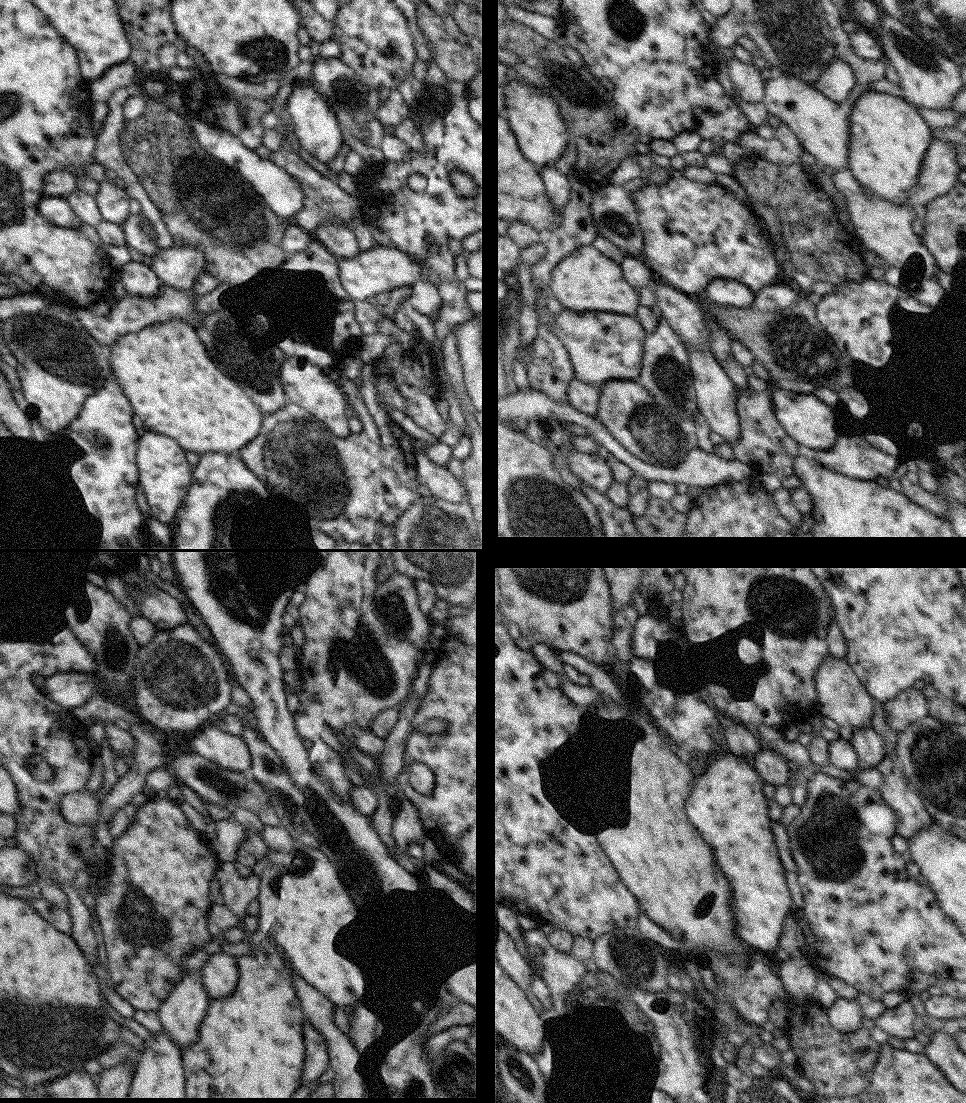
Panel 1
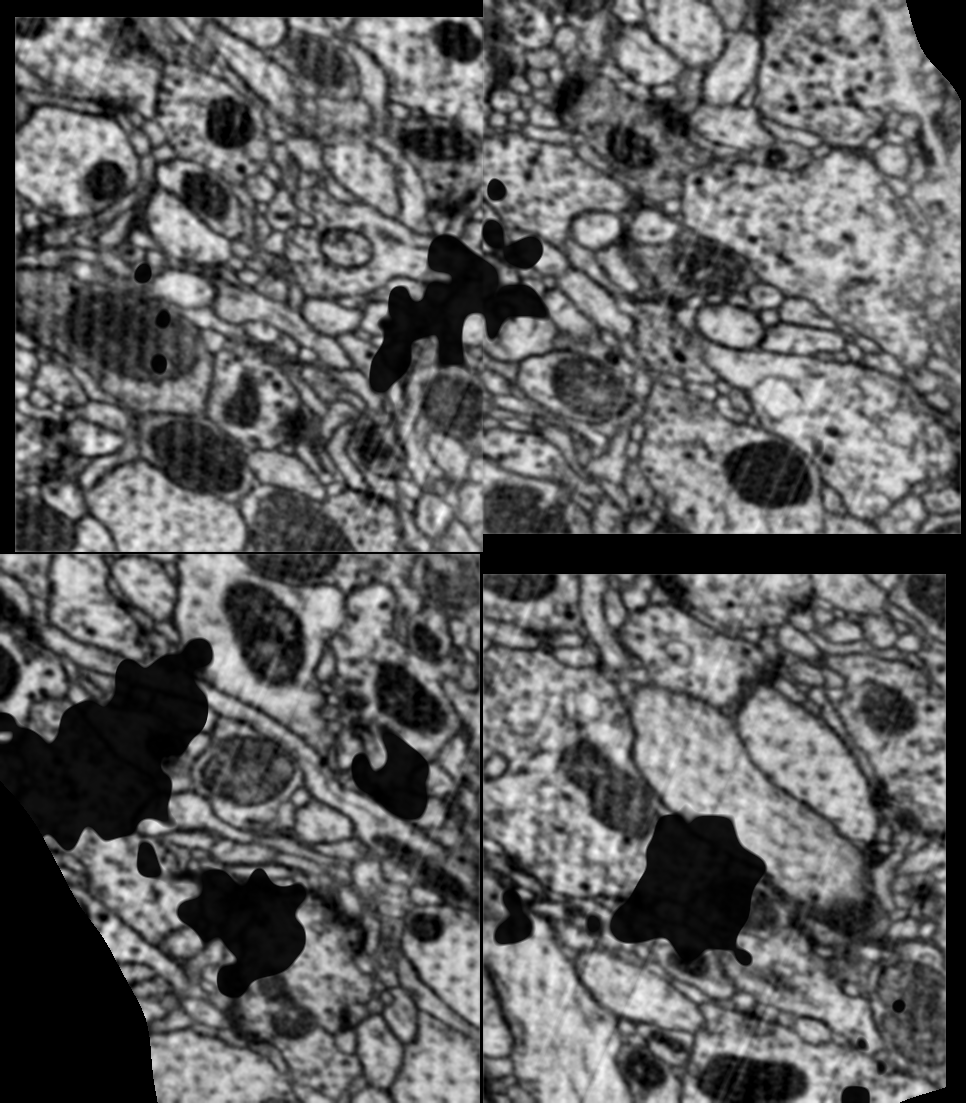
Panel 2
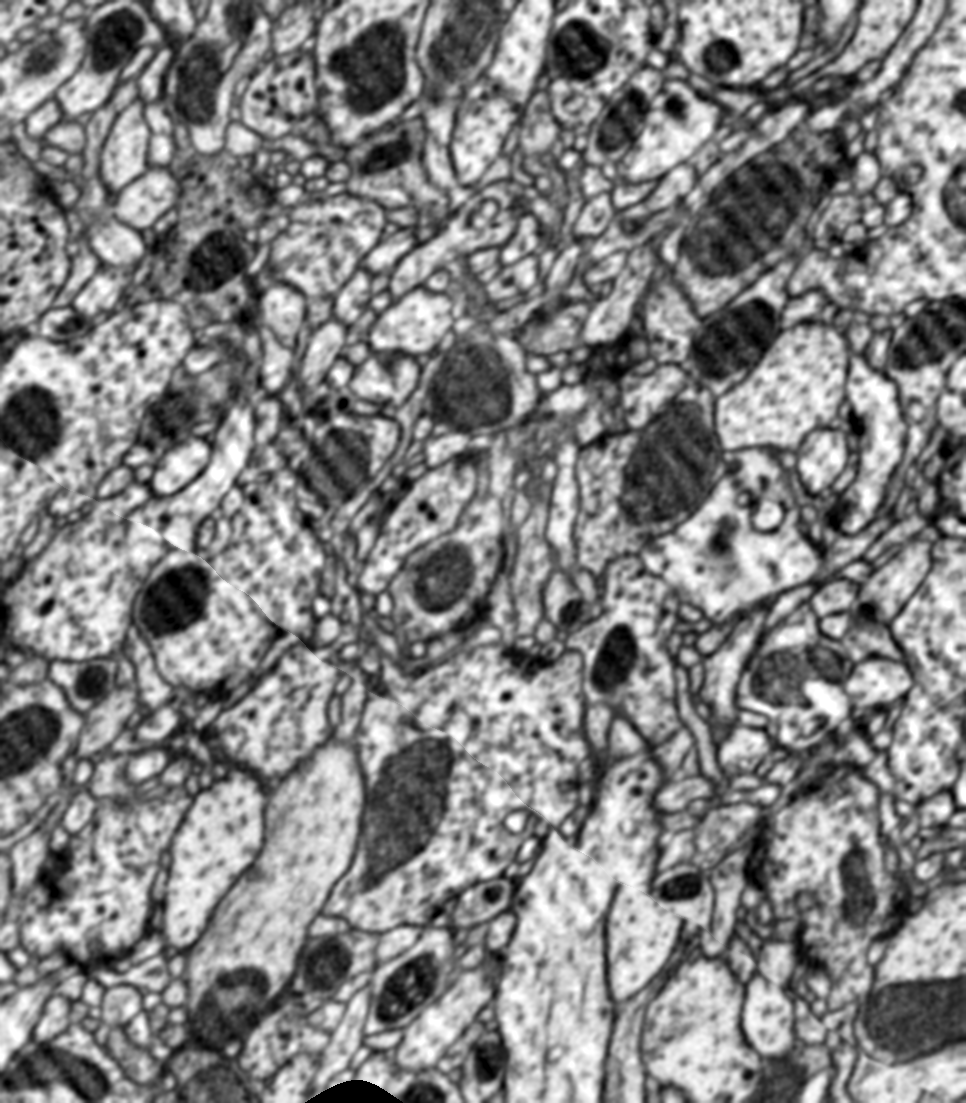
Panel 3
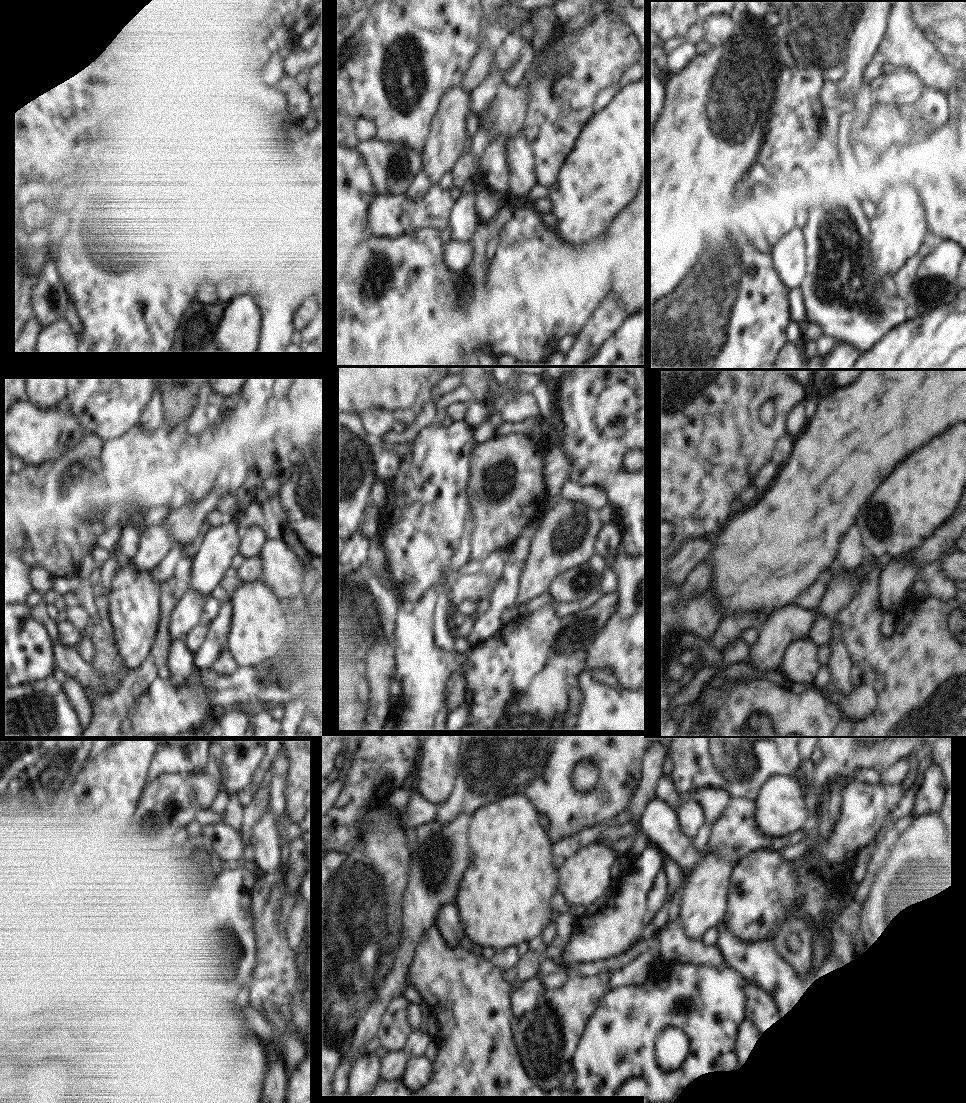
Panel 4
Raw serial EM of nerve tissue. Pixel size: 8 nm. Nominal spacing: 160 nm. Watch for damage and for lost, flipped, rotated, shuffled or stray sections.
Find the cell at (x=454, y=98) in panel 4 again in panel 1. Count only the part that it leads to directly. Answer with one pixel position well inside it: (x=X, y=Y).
(x=843, y=697)

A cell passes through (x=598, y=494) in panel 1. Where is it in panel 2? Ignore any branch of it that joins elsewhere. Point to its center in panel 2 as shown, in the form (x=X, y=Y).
(x=609, y=528)

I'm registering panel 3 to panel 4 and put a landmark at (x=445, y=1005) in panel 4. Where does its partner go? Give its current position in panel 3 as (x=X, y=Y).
(x=855, y=265)

